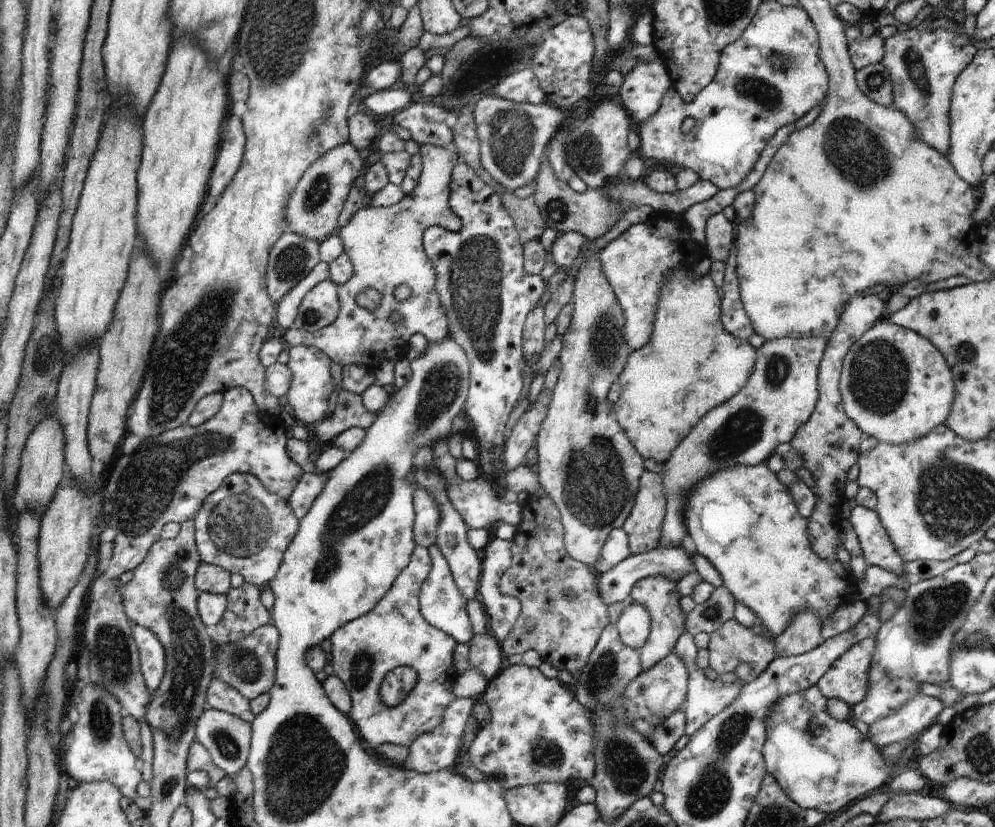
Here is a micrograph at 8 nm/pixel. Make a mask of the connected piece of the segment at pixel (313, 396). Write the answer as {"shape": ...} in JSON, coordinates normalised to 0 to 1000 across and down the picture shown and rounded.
{"shape":[[[297,417],[289,420],[290,437],[288,439],[293,459],[288,475],[285,478],[285,491],[294,501],[298,510],[310,514],[326,507],[330,498],[330,481],[334,476],[337,464],[332,450],[333,435],[318,420]]]}

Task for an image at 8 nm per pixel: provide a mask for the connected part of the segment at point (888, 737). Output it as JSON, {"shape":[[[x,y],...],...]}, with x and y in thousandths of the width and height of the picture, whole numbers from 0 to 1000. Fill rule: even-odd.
{"shape":[[[925,838],[903,861],[875,875],[870,890],[884,906],[891,900],[903,898],[943,873],[941,867],[950,855],[943,843]]]}

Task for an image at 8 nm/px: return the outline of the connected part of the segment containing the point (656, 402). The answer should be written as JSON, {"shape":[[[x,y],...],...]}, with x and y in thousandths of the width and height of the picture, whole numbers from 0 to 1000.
{"shape":[[[681,325],[670,335],[653,411],[645,421],[636,422],[621,458],[624,478],[616,491],[619,505],[647,556],[657,554],[659,559],[668,560],[704,505],[716,492],[736,481],[752,462],[759,439],[760,422],[727,398],[725,360],[716,337],[710,331],[694,339],[691,333],[692,326]]]}

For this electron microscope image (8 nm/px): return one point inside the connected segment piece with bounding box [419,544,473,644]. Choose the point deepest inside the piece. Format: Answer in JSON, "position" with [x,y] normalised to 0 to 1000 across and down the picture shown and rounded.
{"position":[443,728]}

